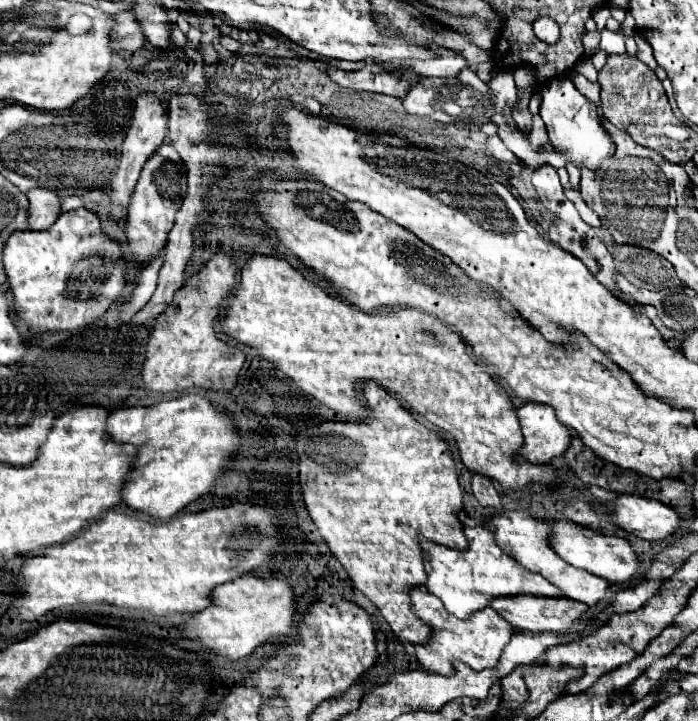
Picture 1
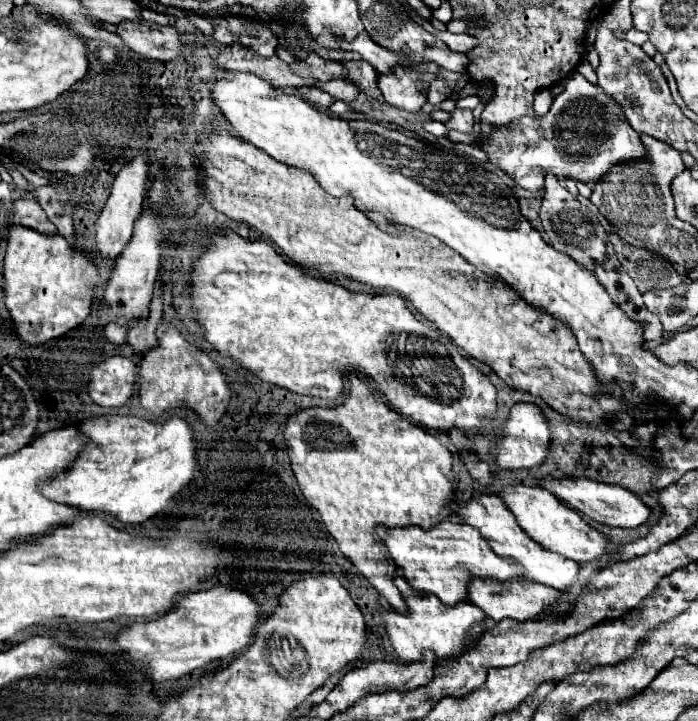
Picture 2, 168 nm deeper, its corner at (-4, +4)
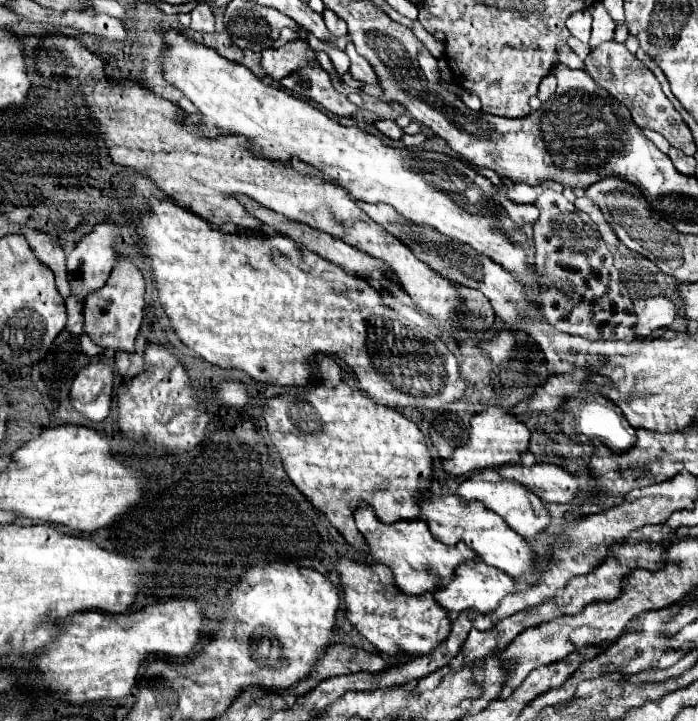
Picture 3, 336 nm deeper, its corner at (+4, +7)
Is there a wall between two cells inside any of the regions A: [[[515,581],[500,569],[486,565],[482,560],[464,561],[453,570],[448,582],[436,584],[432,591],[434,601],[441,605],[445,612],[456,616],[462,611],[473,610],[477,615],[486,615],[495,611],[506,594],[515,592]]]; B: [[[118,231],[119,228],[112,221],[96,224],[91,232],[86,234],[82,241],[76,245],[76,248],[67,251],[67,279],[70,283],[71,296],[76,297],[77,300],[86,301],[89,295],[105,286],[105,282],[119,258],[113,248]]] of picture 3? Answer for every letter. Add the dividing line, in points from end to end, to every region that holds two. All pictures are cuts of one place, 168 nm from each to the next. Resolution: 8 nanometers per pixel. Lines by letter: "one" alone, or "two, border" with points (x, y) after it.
A: one
B: one

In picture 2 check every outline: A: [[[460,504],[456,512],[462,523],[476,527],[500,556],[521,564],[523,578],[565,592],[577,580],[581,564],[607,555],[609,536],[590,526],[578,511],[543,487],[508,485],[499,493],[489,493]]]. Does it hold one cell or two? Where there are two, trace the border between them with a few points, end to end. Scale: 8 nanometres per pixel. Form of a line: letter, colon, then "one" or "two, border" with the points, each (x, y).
A: two, border (498, 493), (518, 525), (528, 535), (545, 548), (574, 559), (580, 564)

